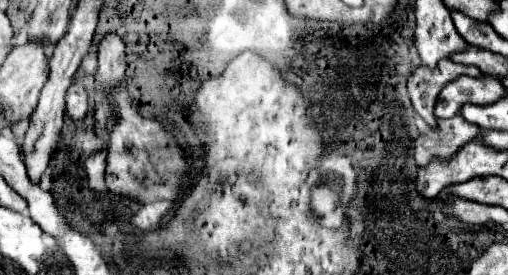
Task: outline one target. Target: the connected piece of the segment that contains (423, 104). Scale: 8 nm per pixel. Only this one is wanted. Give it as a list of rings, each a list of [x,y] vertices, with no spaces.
[[[444,59],[438,63],[436,69],[428,69],[426,65],[418,67],[412,77],[408,79],[408,93],[412,99],[412,105],[416,109],[416,113],[430,125],[436,125],[436,117],[434,117],[434,105],[438,103],[438,93],[442,91],[442,85],[446,85],[446,81],[452,81],[454,77],[460,75],[472,75],[472,77],[480,77],[480,71],[476,67],[466,67],[460,63],[454,63],[450,59]]]

